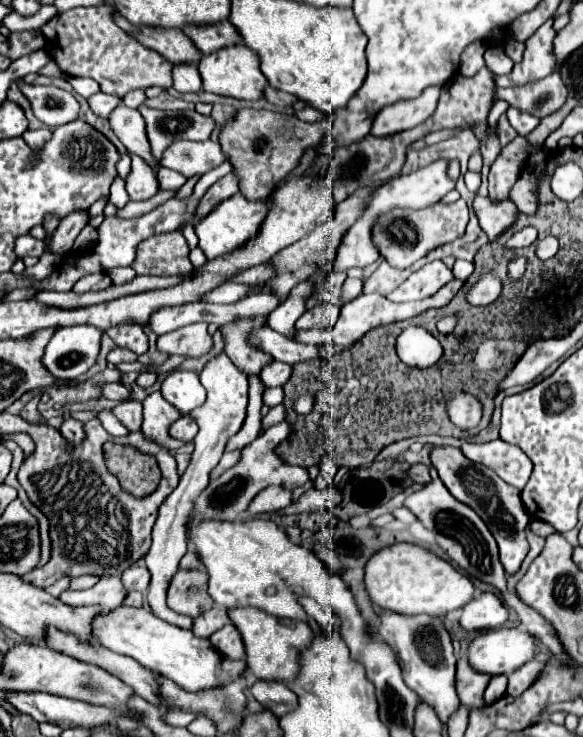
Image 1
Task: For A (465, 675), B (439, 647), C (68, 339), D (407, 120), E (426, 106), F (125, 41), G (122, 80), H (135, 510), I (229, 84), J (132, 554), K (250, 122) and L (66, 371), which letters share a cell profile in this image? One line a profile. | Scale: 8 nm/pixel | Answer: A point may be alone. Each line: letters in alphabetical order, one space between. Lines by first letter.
A
B
C L
D E
F G
H J
I
K

